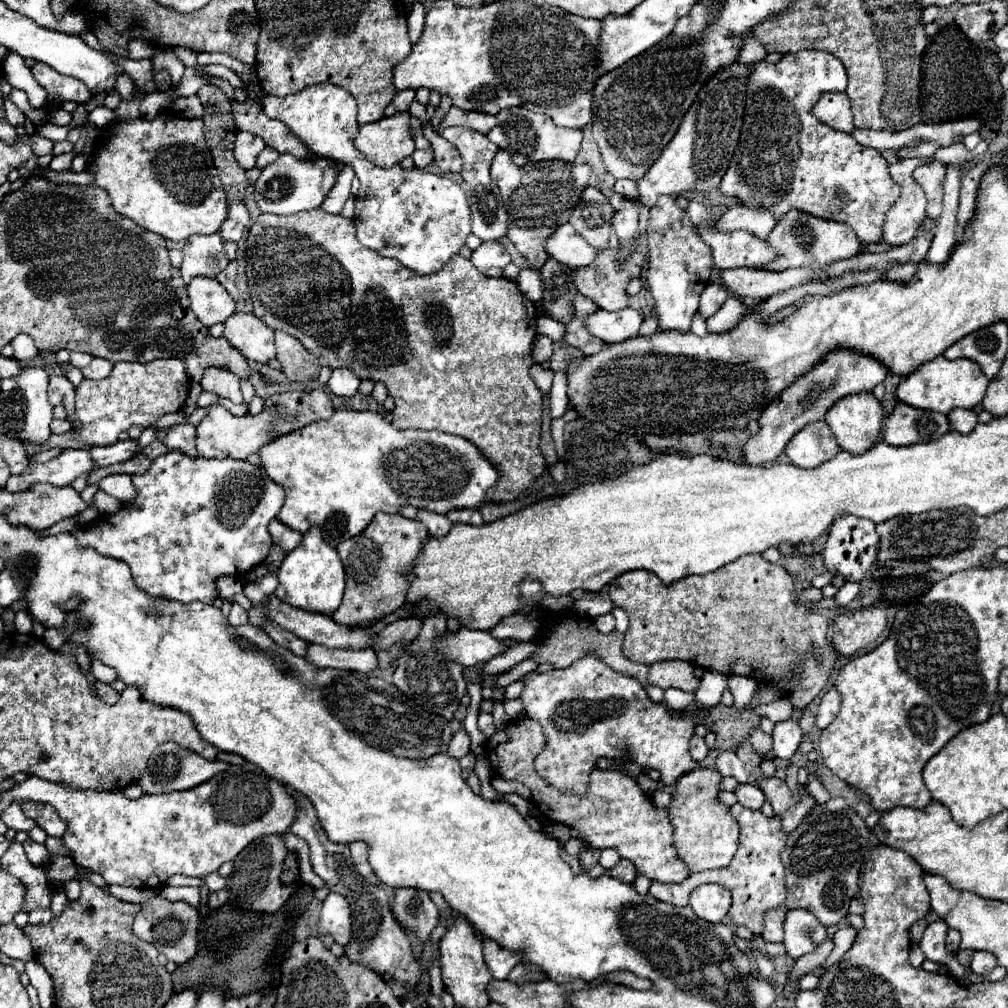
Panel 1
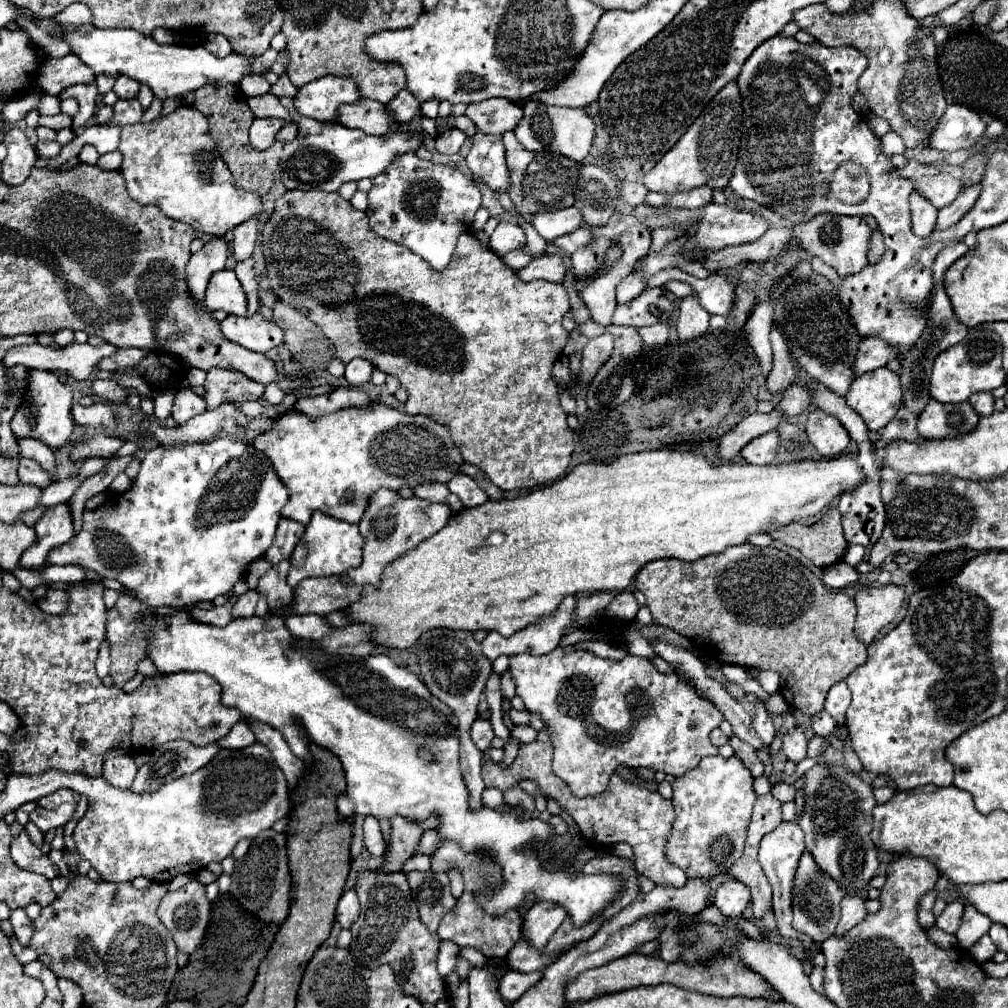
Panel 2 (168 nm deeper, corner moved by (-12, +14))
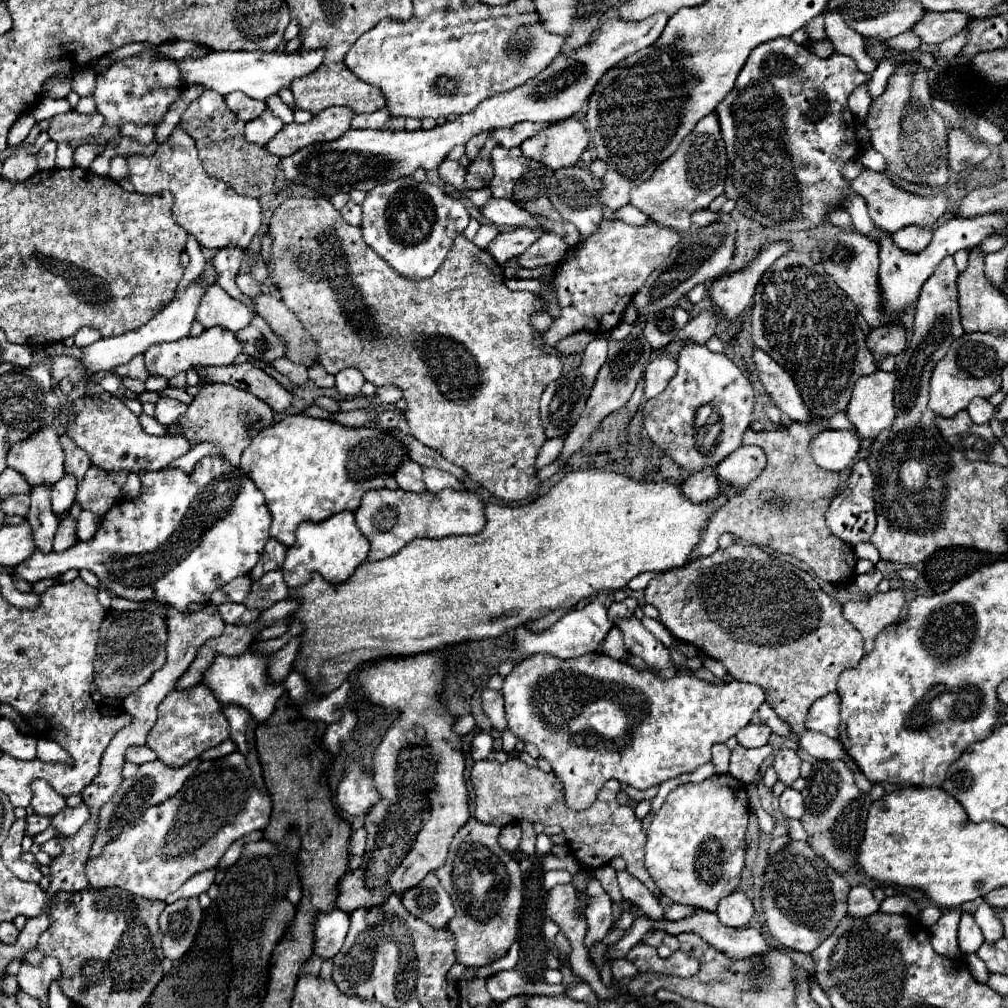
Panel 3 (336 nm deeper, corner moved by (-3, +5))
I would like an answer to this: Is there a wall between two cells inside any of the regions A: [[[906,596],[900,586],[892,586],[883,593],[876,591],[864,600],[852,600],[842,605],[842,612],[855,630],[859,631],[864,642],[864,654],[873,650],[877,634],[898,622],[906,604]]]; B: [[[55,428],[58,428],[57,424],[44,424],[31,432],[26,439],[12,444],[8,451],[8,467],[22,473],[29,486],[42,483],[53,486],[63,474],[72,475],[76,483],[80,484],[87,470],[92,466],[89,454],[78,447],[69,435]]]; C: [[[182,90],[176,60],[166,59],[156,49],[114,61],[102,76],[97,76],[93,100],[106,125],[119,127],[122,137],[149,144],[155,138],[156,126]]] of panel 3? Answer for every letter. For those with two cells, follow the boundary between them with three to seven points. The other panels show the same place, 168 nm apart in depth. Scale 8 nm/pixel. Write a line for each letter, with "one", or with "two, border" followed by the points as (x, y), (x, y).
A: one
B: two, border (61, 432), (59, 434), (59, 442), (64, 454), (64, 473)
C: two, border (156, 125), (151, 121), (146, 123), (127, 121), (119, 127)

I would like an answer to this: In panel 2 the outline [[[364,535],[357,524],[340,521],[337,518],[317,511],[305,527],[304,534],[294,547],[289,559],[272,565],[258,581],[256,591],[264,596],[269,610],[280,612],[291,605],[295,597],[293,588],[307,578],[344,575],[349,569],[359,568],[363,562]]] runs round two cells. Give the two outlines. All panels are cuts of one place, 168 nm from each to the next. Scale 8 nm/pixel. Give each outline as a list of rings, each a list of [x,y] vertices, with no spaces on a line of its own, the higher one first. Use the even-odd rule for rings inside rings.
[[[317,511],[305,527],[304,534],[290,555],[291,568],[287,583],[295,588],[307,578],[344,575],[349,569],[359,568],[363,562],[364,535],[357,524],[340,521],[337,518]]]
[[[289,559],[280,561],[279,564],[272,565],[258,581],[256,591],[259,592],[259,595],[264,596],[270,611],[282,611],[291,605],[292,598],[295,597],[292,587],[287,583],[290,568]]]

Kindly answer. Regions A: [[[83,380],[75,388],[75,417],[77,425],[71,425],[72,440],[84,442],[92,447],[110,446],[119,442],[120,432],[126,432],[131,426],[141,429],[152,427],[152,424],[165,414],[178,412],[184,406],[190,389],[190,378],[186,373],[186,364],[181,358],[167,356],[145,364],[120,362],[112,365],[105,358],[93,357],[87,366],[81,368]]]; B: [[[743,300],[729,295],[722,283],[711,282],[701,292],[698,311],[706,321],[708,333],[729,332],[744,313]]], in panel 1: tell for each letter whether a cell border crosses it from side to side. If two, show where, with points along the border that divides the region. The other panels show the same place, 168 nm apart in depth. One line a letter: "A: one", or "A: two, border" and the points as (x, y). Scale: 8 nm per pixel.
A: two, border (113, 365), (102, 378), (84, 379)
B: two, border (729, 295), (717, 310), (705, 319)

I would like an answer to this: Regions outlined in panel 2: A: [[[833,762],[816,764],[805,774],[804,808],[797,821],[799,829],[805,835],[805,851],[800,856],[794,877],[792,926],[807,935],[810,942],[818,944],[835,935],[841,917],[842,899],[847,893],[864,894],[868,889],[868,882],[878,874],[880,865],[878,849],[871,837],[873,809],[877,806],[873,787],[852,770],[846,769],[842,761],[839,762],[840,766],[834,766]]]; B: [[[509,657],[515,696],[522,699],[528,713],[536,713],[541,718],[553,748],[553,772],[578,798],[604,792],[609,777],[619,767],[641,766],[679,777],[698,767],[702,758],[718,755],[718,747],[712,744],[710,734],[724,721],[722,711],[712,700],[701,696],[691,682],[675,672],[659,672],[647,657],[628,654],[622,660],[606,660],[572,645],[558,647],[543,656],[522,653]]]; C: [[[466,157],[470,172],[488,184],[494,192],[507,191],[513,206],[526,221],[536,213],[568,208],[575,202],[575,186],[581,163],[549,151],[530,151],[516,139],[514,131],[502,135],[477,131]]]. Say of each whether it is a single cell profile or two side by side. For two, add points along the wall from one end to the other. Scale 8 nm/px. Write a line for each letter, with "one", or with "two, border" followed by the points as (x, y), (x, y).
A: two, border (805, 850), (807, 849), (812, 854), (816, 864), (836, 880), (847, 892)
B: one
C: two, border (501, 135), (504, 158), (509, 174), (507, 191)

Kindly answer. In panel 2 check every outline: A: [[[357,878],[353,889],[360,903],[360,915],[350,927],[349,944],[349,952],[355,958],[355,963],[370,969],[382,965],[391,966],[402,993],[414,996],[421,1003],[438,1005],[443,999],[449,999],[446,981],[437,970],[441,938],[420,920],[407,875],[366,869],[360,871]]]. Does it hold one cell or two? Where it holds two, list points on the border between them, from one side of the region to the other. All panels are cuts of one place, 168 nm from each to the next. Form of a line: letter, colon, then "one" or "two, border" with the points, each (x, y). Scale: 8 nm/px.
A: one

